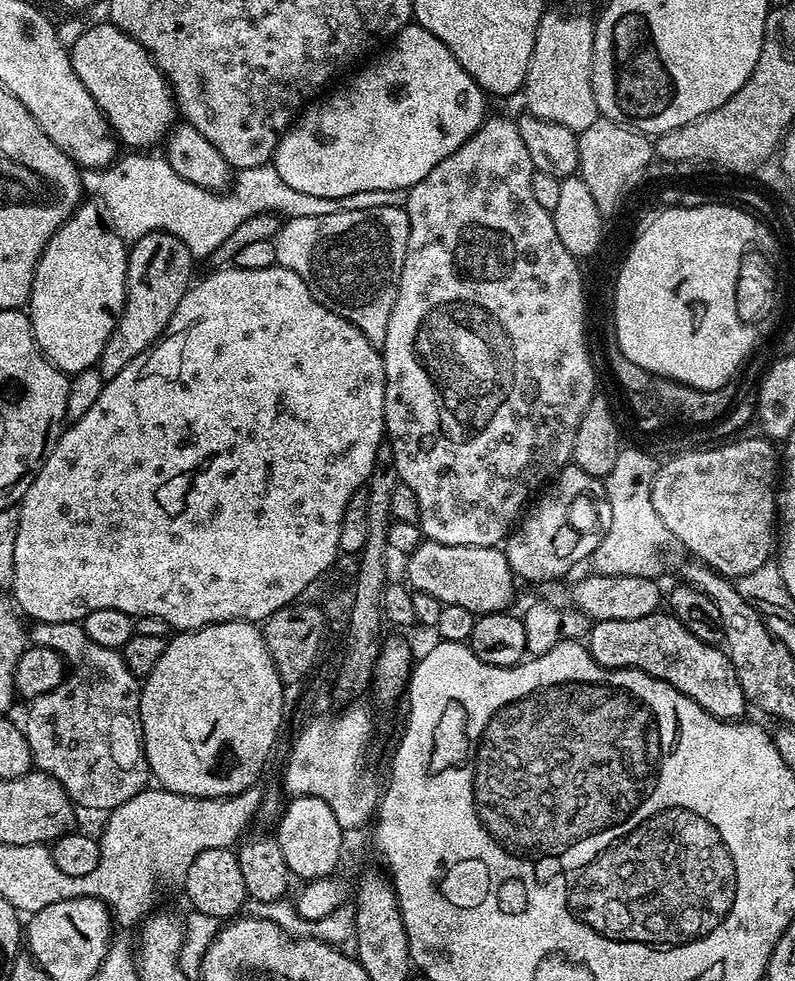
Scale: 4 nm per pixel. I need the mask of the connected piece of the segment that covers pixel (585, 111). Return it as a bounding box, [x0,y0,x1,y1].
[522,7,601,133]

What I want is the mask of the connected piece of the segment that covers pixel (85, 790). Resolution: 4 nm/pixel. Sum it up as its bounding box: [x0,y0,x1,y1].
[22,668,150,814]

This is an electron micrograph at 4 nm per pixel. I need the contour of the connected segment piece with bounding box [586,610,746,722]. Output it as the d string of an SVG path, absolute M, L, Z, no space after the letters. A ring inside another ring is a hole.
M657 610L646 618L629 618L626 622L595 621L589 627L586 647L594 662L598 662L603 668L637 668L654 678L665 680L667 684L698 702L702 710L720 720L736 722L743 717L740 715L746 709L746 701L742 686L734 674L734 666L728 661L727 651L723 647L694 638L694 634L690 634L690 630L686 630L686 626L682 626L682 622L678 622L678 618L667 611Z

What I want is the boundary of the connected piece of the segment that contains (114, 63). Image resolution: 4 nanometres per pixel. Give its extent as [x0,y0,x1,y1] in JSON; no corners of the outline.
[70,22,178,150]

